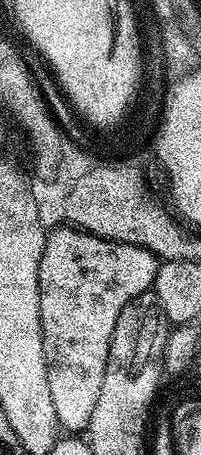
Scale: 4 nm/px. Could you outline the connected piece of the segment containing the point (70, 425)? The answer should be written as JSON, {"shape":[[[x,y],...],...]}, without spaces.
{"shape":[[[67,227],[68,229],[56,229],[44,238],[44,254],[38,267],[38,283],[40,285],[40,331],[44,336],[44,358],[48,364],[48,379],[50,381],[50,395],[54,398],[54,411],[58,411],[61,430],[76,435],[87,430],[90,423],[90,415],[94,411],[94,403],[98,403],[98,391],[102,391],[102,375],[106,375],[106,363],[110,351],[110,339],[114,335],[114,323],[118,323],[118,315],[122,315],[122,307],[130,303],[138,295],[149,292],[156,283],[156,266],[158,258],[155,253],[130,243],[118,243],[108,241],[93,233],[87,233],[85,229]]]}

